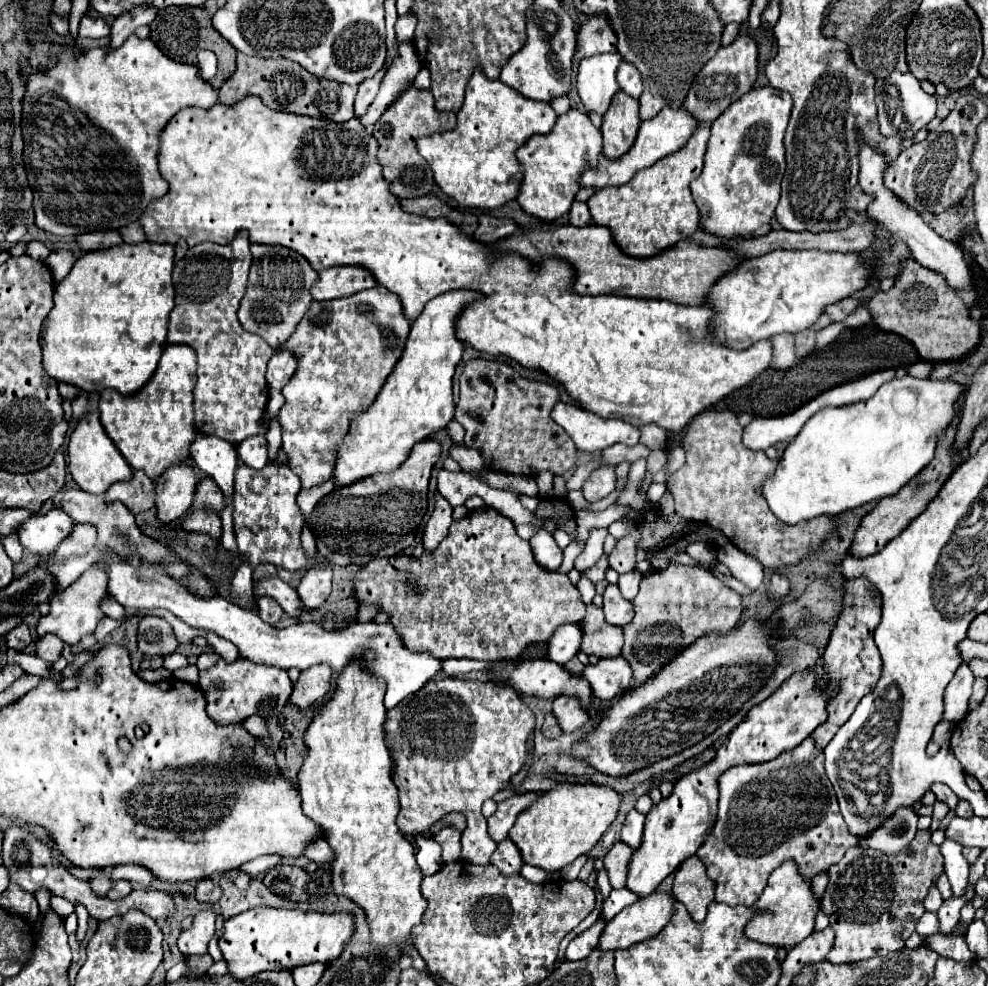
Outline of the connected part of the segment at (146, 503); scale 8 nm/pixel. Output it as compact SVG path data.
M134 471L134 477L130 481L114 483L106 491L106 501L122 501L134 515L154 509L156 501L156 485L152 479L146 477L142 471Z

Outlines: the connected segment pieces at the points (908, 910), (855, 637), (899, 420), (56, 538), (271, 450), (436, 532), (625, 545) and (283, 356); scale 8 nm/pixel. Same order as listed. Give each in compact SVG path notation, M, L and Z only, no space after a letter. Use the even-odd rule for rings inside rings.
M930 829L918 831L914 841L894 859L872 857L868 851L854 847L846 851L838 865L828 869L830 881L822 897L822 911L830 915L830 927L836 933L834 947L826 957L830 963L884 957L904 947L904 941L926 911L922 899L944 871L944 857L938 845L930 841L930 835Z
M852 579L848 589L850 589L850 595L846 599L844 613L836 621L830 633L830 641L822 655L822 661L824 661L822 679L828 681L830 685L836 685L836 695L830 697L826 703L826 711L828 711L826 723L822 723L810 735L816 741L818 749L824 749L830 743L834 733L848 721L858 701L866 693L870 693L870 689L874 689L874 685L878 683L878 677L882 675L882 657L872 639L874 629L880 621L880 605L870 597L870 591L874 591L874 587L866 579Z
M902 377L884 383L874 397L844 407L826 407L818 411L784 451L778 469L764 485L764 497L776 517L788 525L814 519L818 515L838 515L864 503L884 499L902 489L932 459L942 433L952 425L958 401L966 395L966 385L948 379Z
M50 509L48 513L32 513L26 521L20 523L16 535L24 549L46 557L50 555L60 541L64 541L72 531L72 521L62 509Z
M274 417L274 425L270 429L270 435L266 435L268 439L268 459L276 459L278 457L278 451L280 451L280 425L278 425L278 419Z
M438 491L434 495L436 503L434 503L434 511L428 519L428 525L424 529L424 549L432 551L436 549L436 545L448 535L448 527L452 523L452 505L446 503L446 497L442 497Z
M632 527L630 535L620 539L610 555L610 567L618 573L628 573L636 569L636 541L640 539L638 527Z
M278 349L272 359L268 361L268 371L266 371L266 381L272 389L282 389L290 377L296 371L296 359L290 351Z

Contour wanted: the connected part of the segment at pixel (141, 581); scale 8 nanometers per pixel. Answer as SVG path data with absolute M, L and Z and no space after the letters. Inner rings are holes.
M118 555L112 557L108 565L108 591L110 595L124 607L138 609L138 607L162 607L172 611L184 623L194 629L210 631L218 637L232 641L238 647L240 659L256 661L262 665L278 665L280 669L296 667L304 671L310 665L330 665L334 673L340 673L350 663L360 663L370 675L384 679L388 691L384 697L386 709L396 707L404 697L416 693L432 675L440 673L442 665L440 659L430 657L430 653L412 653L408 651L400 637L394 633L394 627L384 623L352 623L340 631L328 631L314 623L300 623L288 629L276 629L266 625L256 613L244 611L232 605L226 597L218 595L214 599L196 599L190 591L182 589L180 583L172 581L166 575L158 575L152 571L136 571Z

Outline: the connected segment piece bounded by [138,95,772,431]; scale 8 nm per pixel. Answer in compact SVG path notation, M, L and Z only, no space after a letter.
M244 97L242 101L236 101L234 105L222 105L222 101L216 101L212 105L212 109L198 109L198 107L186 107L180 109L178 115L174 119L168 121L168 125L162 129L160 133L160 175L164 177L164 181L170 185L168 193L164 197L158 197L154 201L150 201L150 205L144 209L142 217L138 219L140 225L144 227L146 239L148 241L170 241L172 245L184 237L188 247L194 247L198 243L210 241L210 243L222 243L228 245L228 241L234 239L234 235L240 229L250 231L250 243L264 243L264 245L284 245L288 249L298 251L300 255L304 255L312 269L322 271L334 265L362 265L366 269L370 269L376 277L376 281L380 285L384 285L386 289L390 289L392 293L396 293L402 301L404 307L404 315L414 321L424 305L446 293L452 289L470 289L470 291L480 291L486 295L486 299L482 301L474 301L472 305L468 305L458 323L458 339L464 343L470 343L474 349L490 353L490 355L508 355L510 359L518 361L524 367L530 369L542 369L546 371L550 377L554 377L556 381L560 381L566 391L580 403L582 409L598 413L602 417L620 417L636 427L646 425L646 423L656 423L660 427L664 427L666 431L680 431L686 427L686 423L696 417L700 411L704 411L708 405L720 401L722 397L726 397L728 393L732 393L734 389L740 389L748 383L752 383L756 379L758 373L762 373L764 369L768 369L770 365L770 341L758 341L756 345L744 349L744 351L734 351L734 349L726 349L718 343L708 341L708 323L710 317L714 313L710 313L710 309L706 307L690 307L690 305L676 305L670 301L658 301L658 299L636 299L636 297L620 297L620 295L578 295L572 293L572 283L574 283L574 267L570 267L570 263L562 261L562 259L546 259L540 265L528 265L526 259L518 257L518 255L492 255L486 253L486 249L482 247L482 243L478 243L474 237L458 231L448 219L428 219L422 215L412 215L402 211L398 197L394 197L388 191L386 179L382 177L382 167L376 161L376 151L378 151L378 143L372 135L366 133L366 129L356 121L350 119L346 123L334 123L334 121L324 121L324 119L314 119L314 117L302 117L302 115L294 115L294 113L282 113L282 111L274 111L268 109L266 105L262 105L260 97Z

